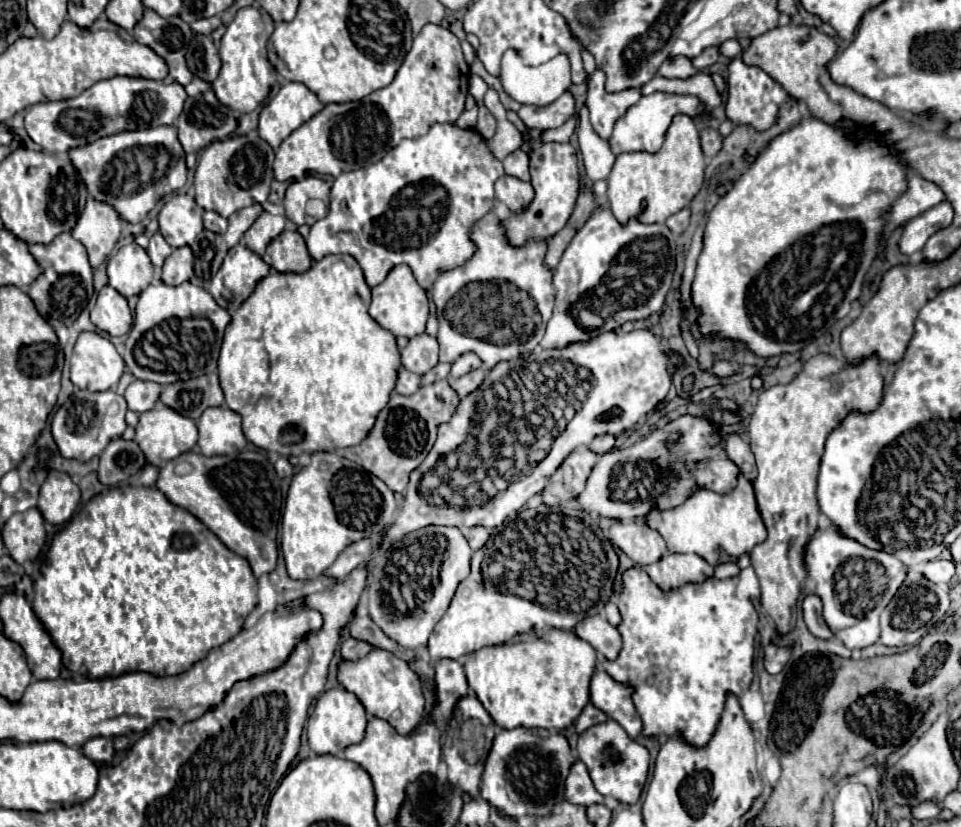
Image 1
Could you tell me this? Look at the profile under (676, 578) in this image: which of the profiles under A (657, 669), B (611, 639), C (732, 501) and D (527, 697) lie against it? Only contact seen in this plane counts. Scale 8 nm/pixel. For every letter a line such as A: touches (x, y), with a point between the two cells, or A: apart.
A: touches (674, 587)
B: apart
C: touches (693, 553)
D: apart

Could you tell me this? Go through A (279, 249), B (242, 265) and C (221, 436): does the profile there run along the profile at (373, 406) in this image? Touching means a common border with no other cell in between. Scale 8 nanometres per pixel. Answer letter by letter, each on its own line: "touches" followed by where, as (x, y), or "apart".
A: touches (292, 271)
B: touches (250, 293)
C: touches (241, 421)

